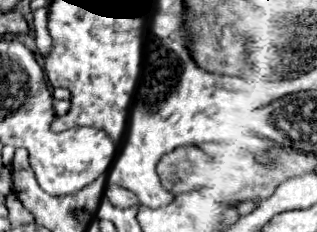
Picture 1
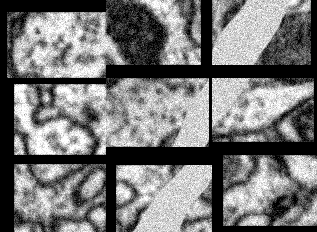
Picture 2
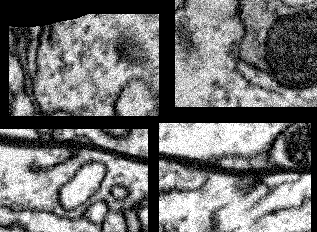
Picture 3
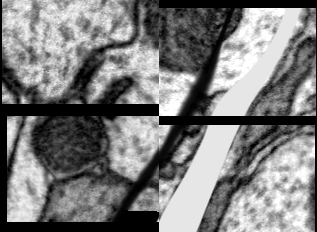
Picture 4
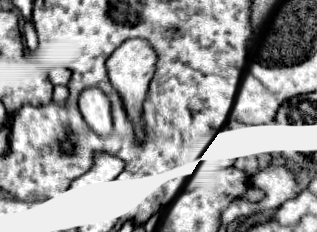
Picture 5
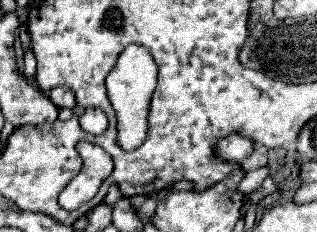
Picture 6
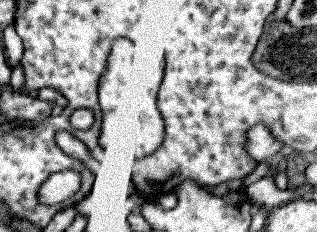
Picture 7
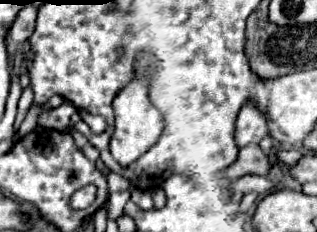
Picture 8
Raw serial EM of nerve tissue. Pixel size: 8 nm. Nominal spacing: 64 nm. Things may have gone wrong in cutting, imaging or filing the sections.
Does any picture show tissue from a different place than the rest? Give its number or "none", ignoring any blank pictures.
4

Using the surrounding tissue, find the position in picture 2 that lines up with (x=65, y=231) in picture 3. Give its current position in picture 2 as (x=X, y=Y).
(x=73, y=231)

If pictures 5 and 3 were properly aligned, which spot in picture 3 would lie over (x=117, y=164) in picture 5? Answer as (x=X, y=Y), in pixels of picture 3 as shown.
(x=100, y=165)

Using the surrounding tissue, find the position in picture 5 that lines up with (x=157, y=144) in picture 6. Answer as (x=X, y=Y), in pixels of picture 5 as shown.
(x=164, y=143)

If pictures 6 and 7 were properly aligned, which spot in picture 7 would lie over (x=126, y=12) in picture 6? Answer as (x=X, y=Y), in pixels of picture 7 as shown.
(x=108, y=8)

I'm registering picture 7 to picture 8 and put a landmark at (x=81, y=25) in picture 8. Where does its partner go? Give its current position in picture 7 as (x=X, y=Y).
(x=62, y=17)

